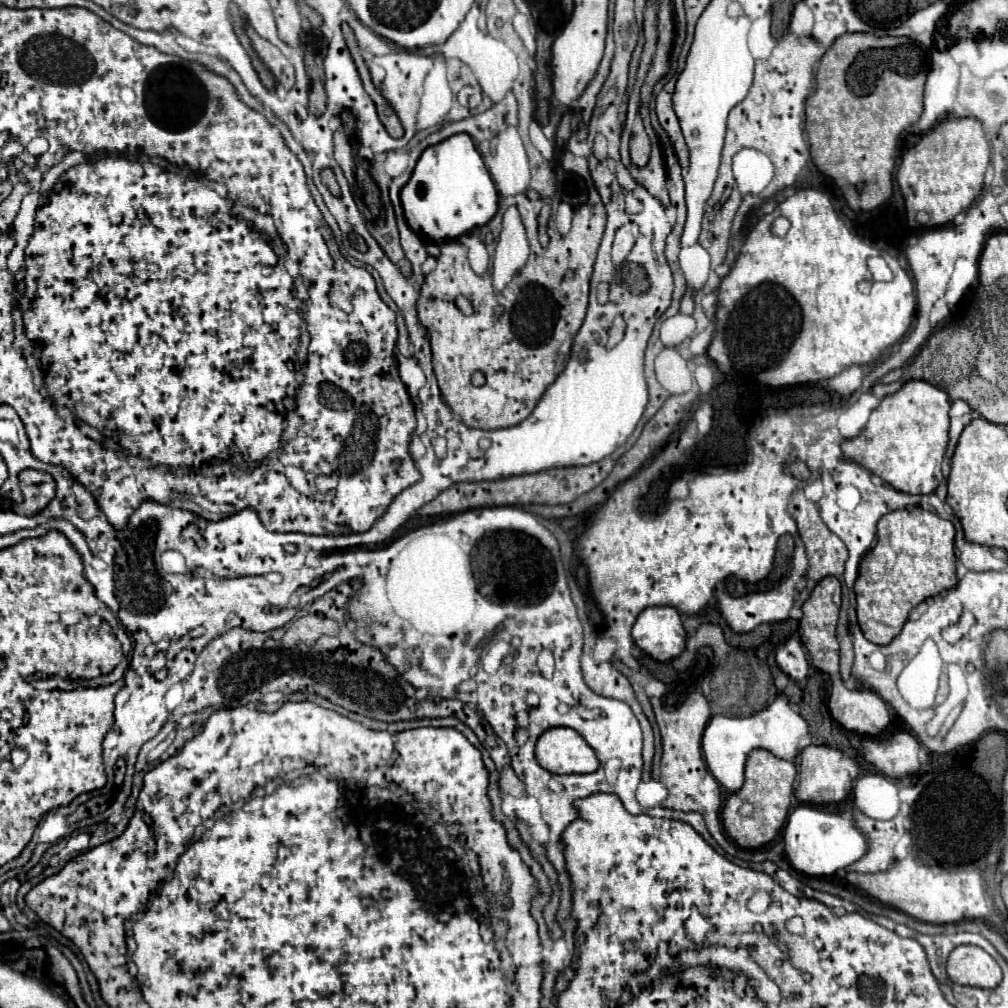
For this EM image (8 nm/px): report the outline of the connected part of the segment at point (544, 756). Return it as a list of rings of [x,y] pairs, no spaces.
[[[548,729],[536,743],[536,759],[550,773],[594,773],[600,761],[574,729]]]

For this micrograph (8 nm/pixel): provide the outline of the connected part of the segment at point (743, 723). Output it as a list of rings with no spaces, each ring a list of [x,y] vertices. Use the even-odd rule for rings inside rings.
[[[780,695],[770,707],[766,707],[764,711],[752,715],[752,717],[724,717],[724,715],[714,715],[708,721],[708,727],[704,731],[704,739],[702,739],[702,751],[704,751],[704,759],[708,769],[712,771],[712,775],[720,781],[720,785],[730,791],[736,793],[744,779],[744,759],[752,749],[766,749],[770,753],[774,753],[780,759],[788,759],[792,761],[798,753],[798,739],[808,733],[808,725],[804,723],[804,719],[790,709],[788,699],[784,695]]]

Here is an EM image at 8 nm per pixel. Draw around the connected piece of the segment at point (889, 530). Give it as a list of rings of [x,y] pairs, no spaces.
[[[922,507],[898,509],[884,515],[878,523],[876,547],[864,555],[854,585],[858,623],[864,637],[876,645],[888,645],[902,631],[916,605],[954,589],[956,583],[954,525],[950,521]]]

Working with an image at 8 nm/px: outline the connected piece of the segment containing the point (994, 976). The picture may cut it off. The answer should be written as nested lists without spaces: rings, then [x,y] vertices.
[[[976,945],[956,947],[946,961],[946,971],[958,985],[994,989],[1002,981],[1002,969],[998,963]]]

